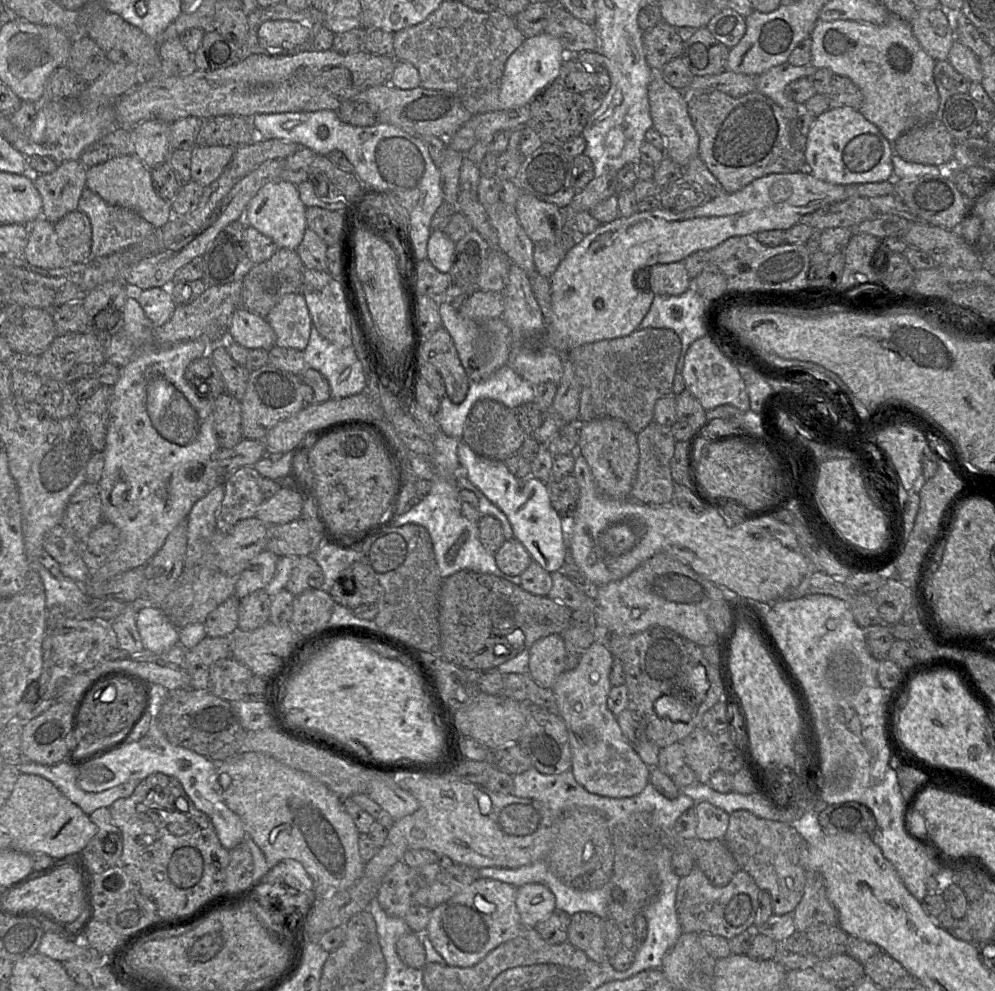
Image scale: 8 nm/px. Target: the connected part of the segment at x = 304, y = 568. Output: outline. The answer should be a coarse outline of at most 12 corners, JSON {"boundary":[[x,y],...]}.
{"boundary":[[301,556],[285,589],[297,596],[323,588],[322,569]]}

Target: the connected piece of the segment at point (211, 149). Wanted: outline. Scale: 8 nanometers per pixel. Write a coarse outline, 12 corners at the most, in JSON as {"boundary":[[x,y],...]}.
{"boundary":[[196,144],[191,179],[204,188],[231,162],[234,149]]}

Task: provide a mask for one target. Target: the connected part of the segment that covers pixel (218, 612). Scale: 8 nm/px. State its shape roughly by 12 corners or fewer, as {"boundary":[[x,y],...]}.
{"boundary":[[231,596],[207,616],[208,637],[238,629],[239,601]]}

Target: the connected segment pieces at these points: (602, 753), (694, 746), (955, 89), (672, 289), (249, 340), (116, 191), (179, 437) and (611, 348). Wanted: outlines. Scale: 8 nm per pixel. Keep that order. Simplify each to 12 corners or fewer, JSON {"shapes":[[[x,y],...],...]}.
{"shapes":[[[593,642],[551,690],[575,780],[632,797],[650,768],[608,709],[614,656]],[[695,728],[681,744],[699,783],[720,769],[715,737]],[[947,60],[936,61],[933,74],[940,97],[936,120],[946,100],[967,93],[971,82]],[[683,262],[655,264],[650,290],[655,295],[678,296],[691,278]],[[242,307],[227,338],[248,350],[275,345],[265,318]],[[134,154],[87,168],[86,188],[160,229],[171,203]],[[128,297],[137,352],[112,386],[98,483],[116,550],[82,585],[144,566],[224,483],[214,399]],[[668,328],[565,356],[577,424],[609,417],[638,434],[673,395],[681,355]]]}

